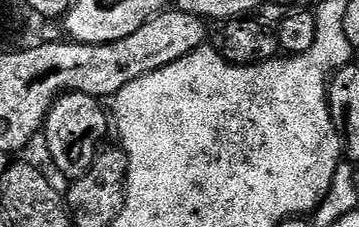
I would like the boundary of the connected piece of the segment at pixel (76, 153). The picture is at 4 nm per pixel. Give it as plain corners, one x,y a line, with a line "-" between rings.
65,93
52,107
49,108
49,116
45,119
43,138
49,148
49,157
53,165
69,177
70,182
79,180
87,171
93,169
93,164
98,153
102,152
106,144
105,136
111,133
111,117
100,100
96,97
88,97
82,93

